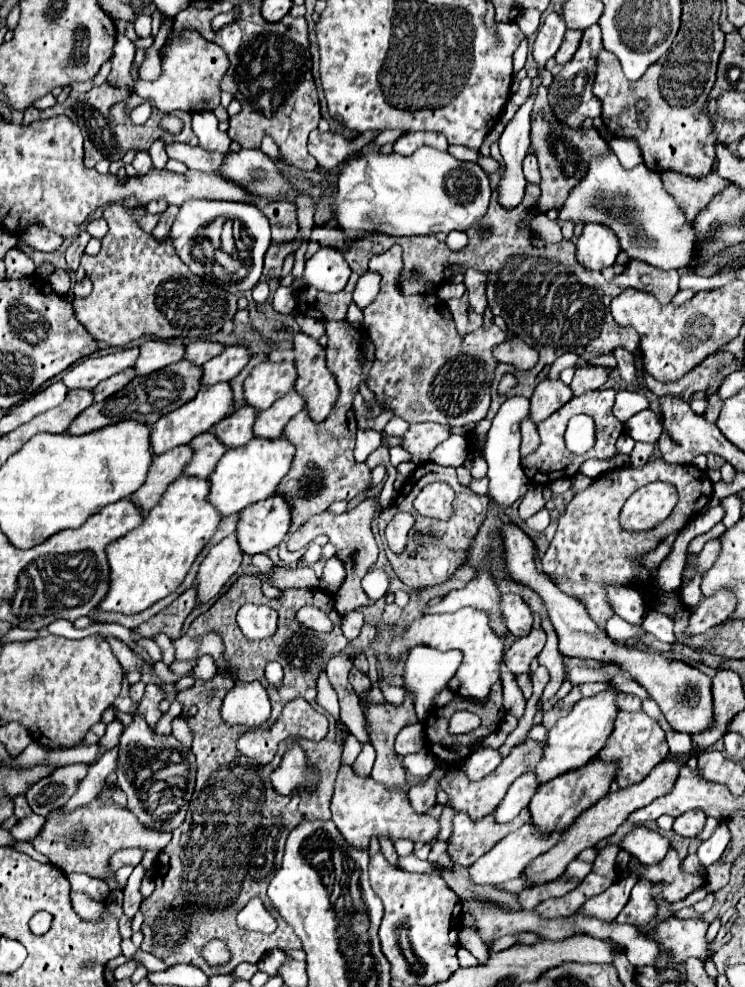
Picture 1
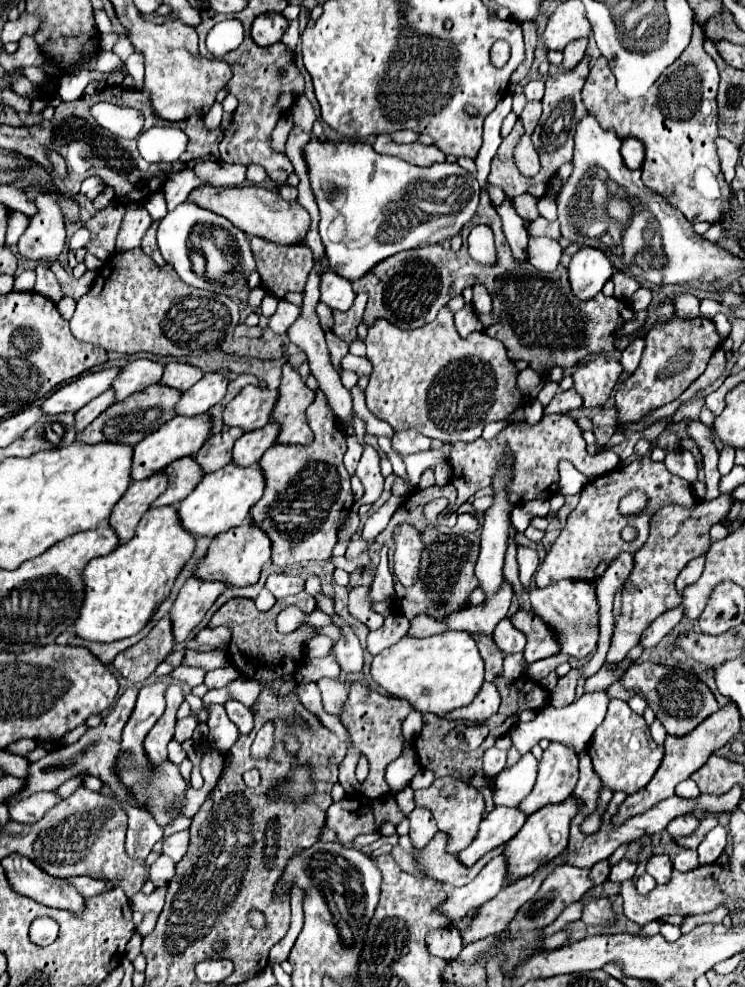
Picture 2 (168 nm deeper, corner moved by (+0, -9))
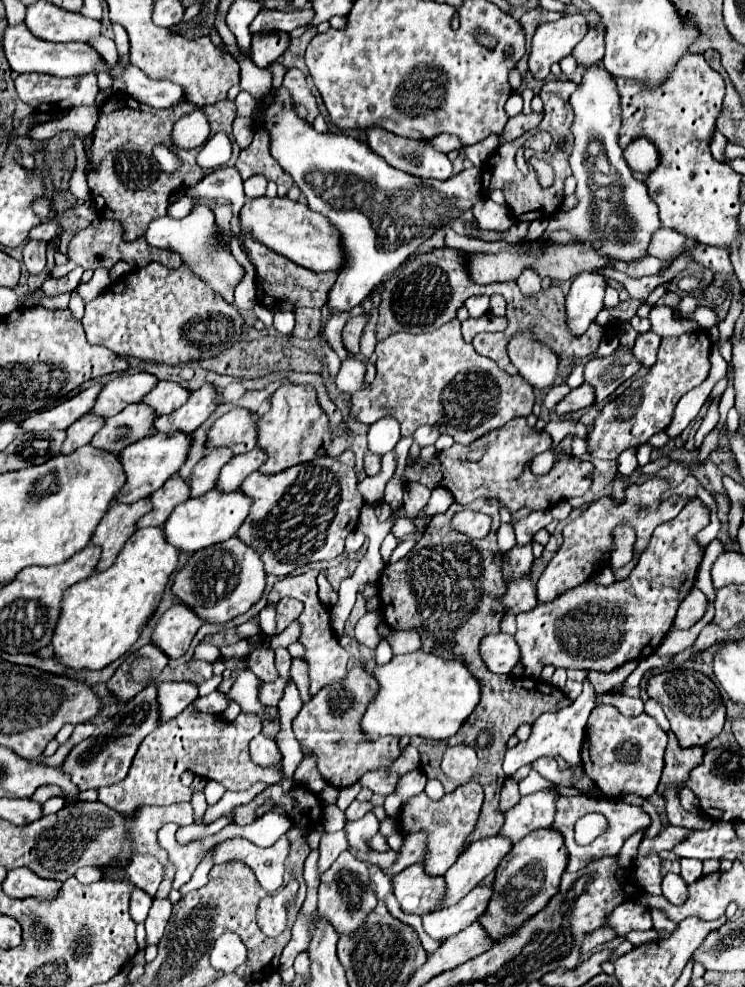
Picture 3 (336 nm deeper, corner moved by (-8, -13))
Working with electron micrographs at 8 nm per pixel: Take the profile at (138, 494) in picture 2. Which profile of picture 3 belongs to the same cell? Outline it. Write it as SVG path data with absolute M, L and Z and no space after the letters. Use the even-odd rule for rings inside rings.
M140 499L132 505L122 505L122 503L110 505L90 541L92 545L98 545L102 549L96 571L106 571L114 563L124 543L136 531L136 521L144 513L150 513L148 509L150 509L150 499Z

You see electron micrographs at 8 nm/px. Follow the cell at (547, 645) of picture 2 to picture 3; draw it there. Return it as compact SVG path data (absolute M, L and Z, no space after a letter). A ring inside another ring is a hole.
M692 497L676 519L662 523L654 529L654 535L644 549L638 565L624 581L616 581L608 587L598 585L594 581L586 581L584 585L562 593L552 603L538 603L532 611L520 613L516 617L518 631L514 635L520 647L520 661L526 667L526 675L538 679L546 665L562 667L562 669L582 669L582 671L600 671L610 673L628 661L640 661L650 657L670 631L676 609L684 601L684 597L694 587L694 575L702 561L702 549L696 545L694 535L702 531L710 523L710 509L698 499Z

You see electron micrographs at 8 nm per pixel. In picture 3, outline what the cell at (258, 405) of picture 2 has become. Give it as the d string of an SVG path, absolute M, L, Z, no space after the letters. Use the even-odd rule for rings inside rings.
M232 409L220 419L214 421L212 429L208 431L206 447L218 449L228 447L234 455L248 453L256 447L256 421L258 415L246 411L246 409Z

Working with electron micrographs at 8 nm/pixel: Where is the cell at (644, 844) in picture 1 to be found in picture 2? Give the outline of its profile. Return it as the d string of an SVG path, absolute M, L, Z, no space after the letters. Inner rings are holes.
M652 855L648 859L648 865L646 865L646 871L658 881L658 883L666 883L672 875L672 861L668 855Z

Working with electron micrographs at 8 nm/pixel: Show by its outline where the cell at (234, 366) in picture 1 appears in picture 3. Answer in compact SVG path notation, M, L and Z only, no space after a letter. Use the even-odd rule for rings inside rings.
M202 385L198 391L194 391L186 405L182 405L180 409L172 411L170 415L158 417L154 421L154 427L158 433L194 433L216 409L216 389L212 385Z

